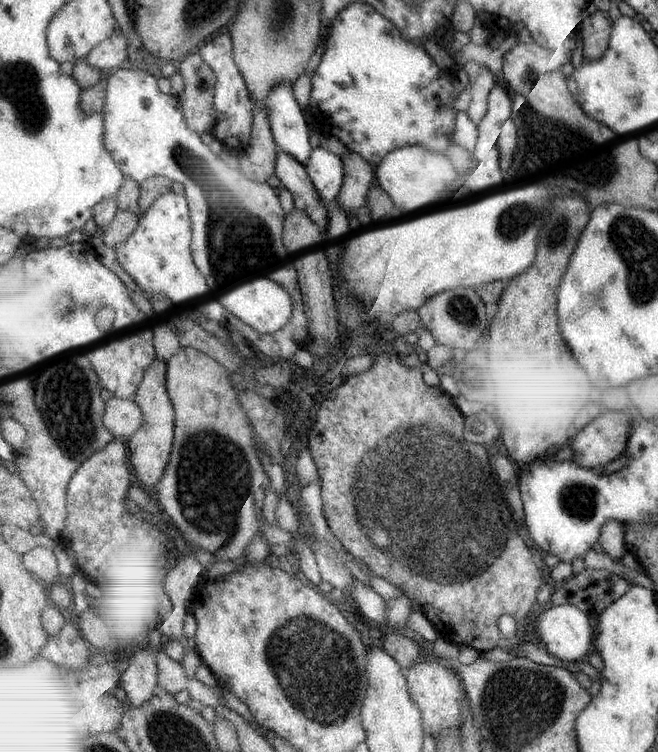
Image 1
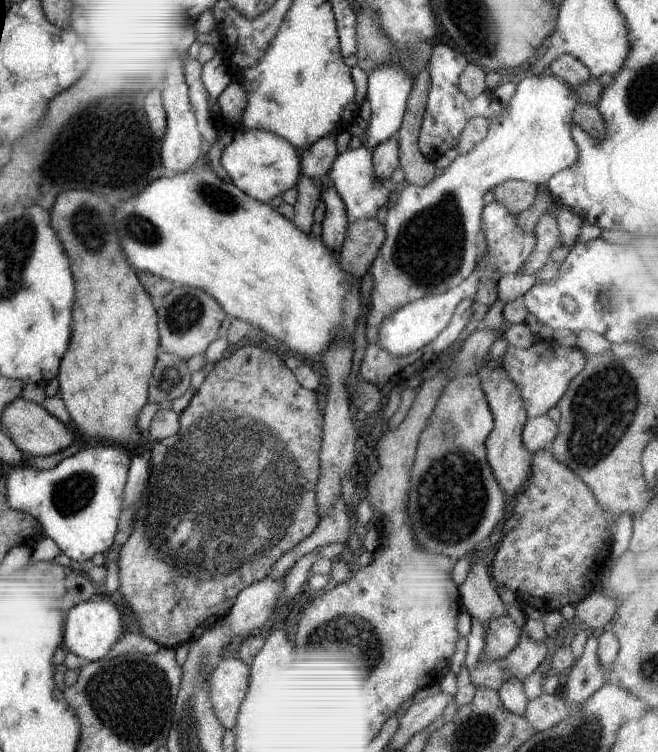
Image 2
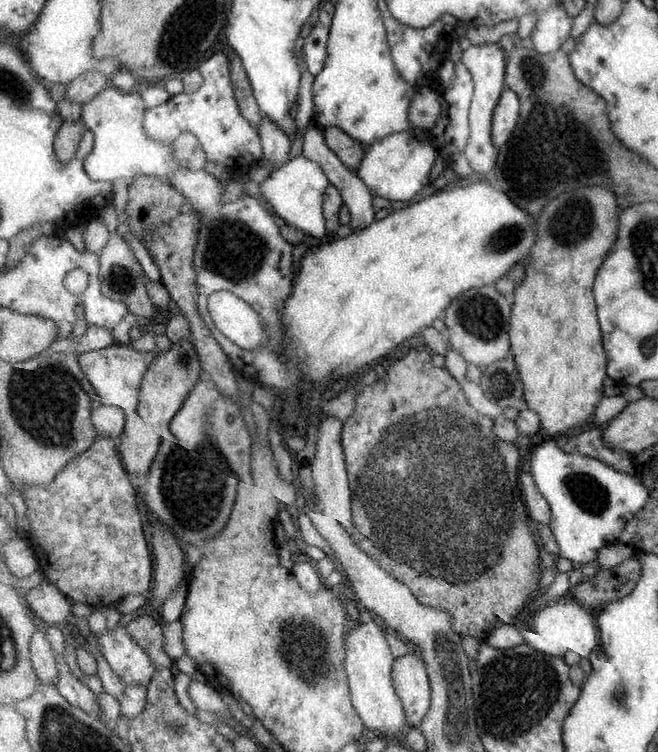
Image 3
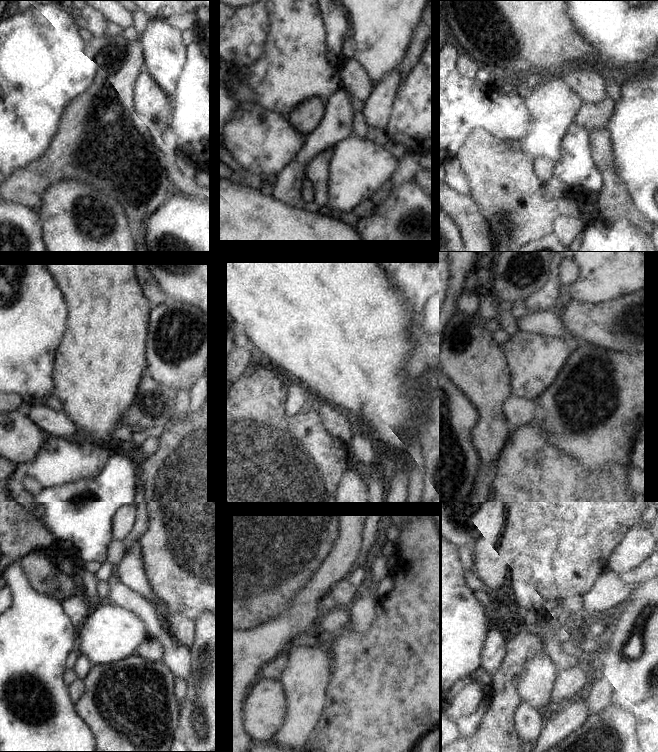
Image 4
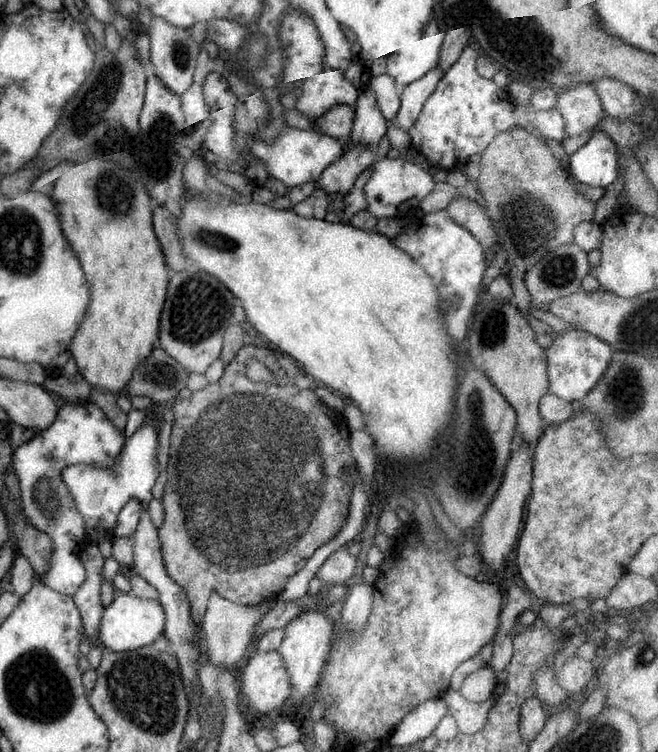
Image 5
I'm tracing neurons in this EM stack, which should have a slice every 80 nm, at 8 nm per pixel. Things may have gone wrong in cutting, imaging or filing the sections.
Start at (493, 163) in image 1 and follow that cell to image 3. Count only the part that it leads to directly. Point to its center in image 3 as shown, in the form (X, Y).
(486, 64)

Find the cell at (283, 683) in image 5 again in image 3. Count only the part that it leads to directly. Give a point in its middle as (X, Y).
(411, 678)

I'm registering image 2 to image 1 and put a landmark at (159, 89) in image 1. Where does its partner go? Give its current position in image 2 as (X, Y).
(507, 93)

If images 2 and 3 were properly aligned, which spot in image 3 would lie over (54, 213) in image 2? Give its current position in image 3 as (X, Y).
(611, 217)

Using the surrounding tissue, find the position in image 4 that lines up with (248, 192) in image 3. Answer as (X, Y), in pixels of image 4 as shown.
(401, 169)

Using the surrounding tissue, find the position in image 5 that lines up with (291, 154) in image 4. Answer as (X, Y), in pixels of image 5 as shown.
(319, 169)

